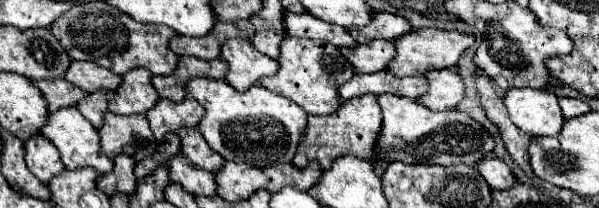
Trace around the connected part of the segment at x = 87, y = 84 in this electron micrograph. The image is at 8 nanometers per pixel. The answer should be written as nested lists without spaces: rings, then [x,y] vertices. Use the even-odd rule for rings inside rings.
[[[72,61],[66,75],[66,81],[74,83],[76,87],[84,89],[86,93],[94,91],[114,91],[118,85],[122,85],[122,77],[116,73],[110,73],[110,69],[102,69],[100,65],[94,65],[90,61]]]

